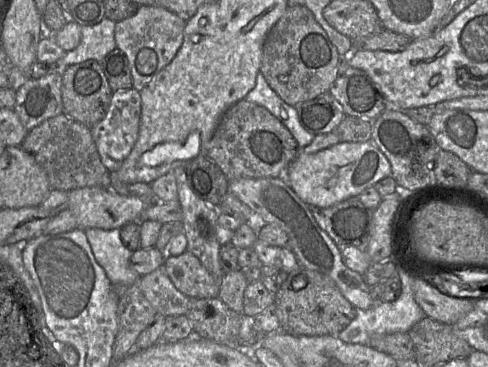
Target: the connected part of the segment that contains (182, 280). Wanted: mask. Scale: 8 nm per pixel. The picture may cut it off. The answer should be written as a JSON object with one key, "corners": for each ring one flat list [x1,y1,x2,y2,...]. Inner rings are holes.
{"corners":[[189,251,178,256,168,255,162,267,174,287,187,297,218,297,219,283]]}

